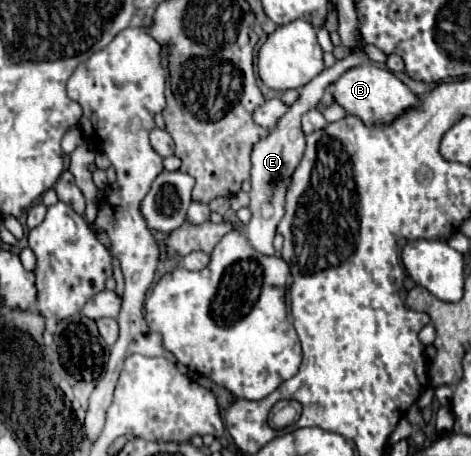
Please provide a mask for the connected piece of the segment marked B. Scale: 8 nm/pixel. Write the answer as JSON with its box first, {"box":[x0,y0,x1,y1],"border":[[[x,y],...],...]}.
{"box":[330,62,416,126],"border":[[[372,62],[350,68],[330,86],[330,90],[336,104],[340,104],[348,114],[358,116],[368,126],[392,122],[398,114],[402,114],[406,108],[416,104],[416,96],[410,92],[408,86],[404,86],[390,70],[378,68]]]}

